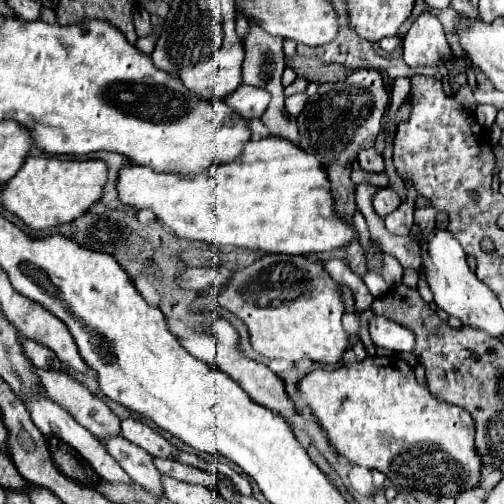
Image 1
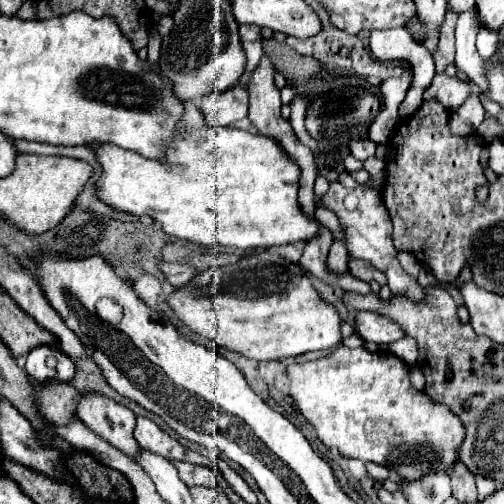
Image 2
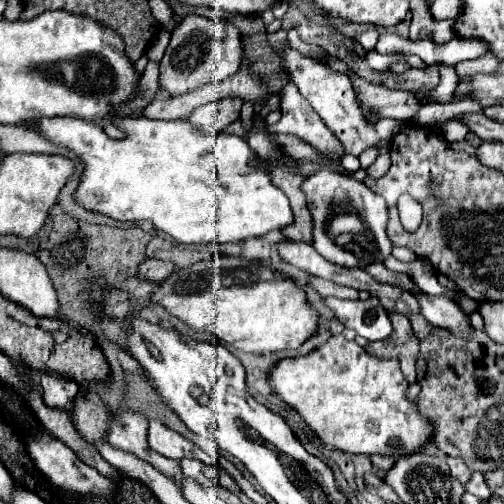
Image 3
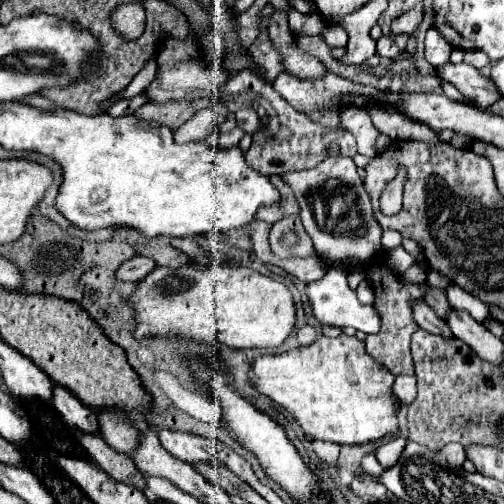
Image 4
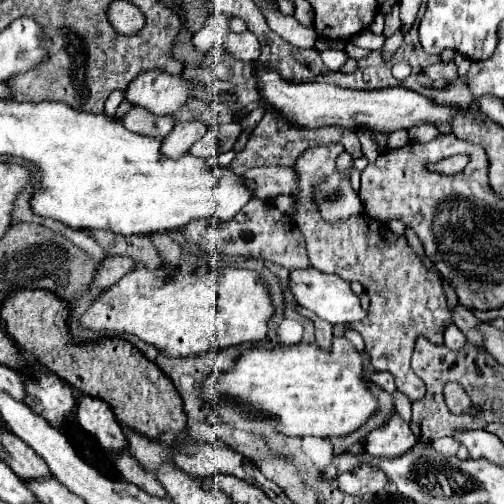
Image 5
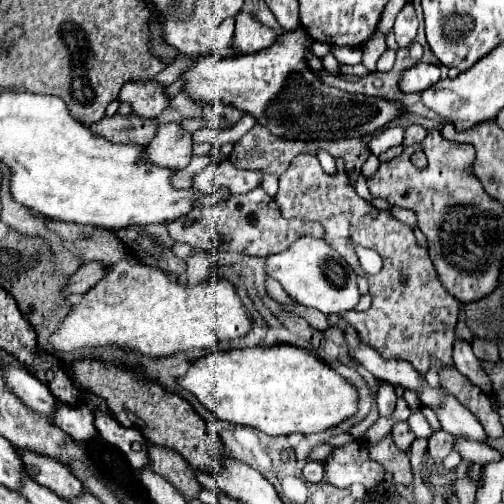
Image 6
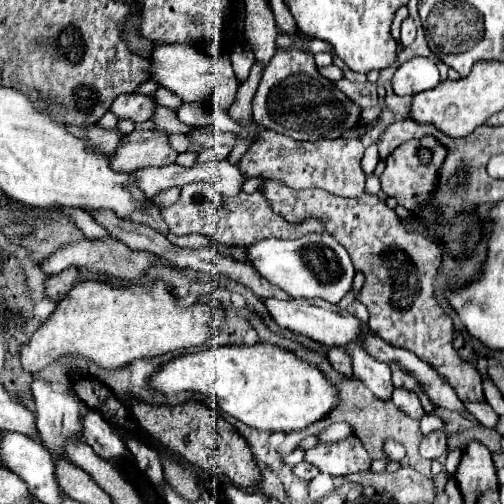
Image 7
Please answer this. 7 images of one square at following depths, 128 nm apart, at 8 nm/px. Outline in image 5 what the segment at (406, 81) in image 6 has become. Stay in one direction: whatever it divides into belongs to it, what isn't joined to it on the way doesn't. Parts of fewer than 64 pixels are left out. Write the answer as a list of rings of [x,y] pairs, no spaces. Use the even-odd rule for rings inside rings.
[[[454,60],[433,64],[424,68],[424,73],[432,81],[443,80],[444,82],[456,82],[456,78],[458,78],[458,68],[456,68],[456,62]]]

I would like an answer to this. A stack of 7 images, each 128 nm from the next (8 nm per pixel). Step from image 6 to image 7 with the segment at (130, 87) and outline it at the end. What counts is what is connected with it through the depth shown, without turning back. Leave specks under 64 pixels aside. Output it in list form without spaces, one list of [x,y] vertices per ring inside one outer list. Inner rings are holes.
[[[124,94],[124,96],[118,96],[110,110],[118,116],[118,118],[128,118],[132,122],[146,122],[154,116],[154,108],[156,108],[156,102],[152,96],[144,96],[144,94]]]

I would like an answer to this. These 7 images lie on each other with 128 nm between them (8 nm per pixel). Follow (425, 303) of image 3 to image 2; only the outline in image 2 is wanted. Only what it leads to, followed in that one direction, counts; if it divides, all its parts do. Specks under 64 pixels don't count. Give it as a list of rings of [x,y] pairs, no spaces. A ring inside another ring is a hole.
[[[330,184],[330,190],[324,196],[324,204],[338,216],[344,236],[348,240],[348,254],[360,260],[366,260],[376,270],[380,270],[392,292],[400,292],[410,296],[412,300],[422,298],[422,286],[416,278],[408,278],[396,260],[396,248],[392,244],[392,220],[388,216],[388,208],[384,208],[382,194],[376,190],[368,190],[364,186],[356,186],[354,190],[344,188],[342,184]]]

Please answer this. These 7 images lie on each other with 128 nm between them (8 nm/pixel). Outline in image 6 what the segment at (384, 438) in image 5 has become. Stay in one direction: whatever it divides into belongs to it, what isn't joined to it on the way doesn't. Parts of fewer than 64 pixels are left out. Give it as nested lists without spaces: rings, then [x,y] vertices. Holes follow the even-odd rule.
[[[380,382],[378,386],[378,416],[380,418],[390,418],[394,414],[394,406],[396,406],[396,394],[394,388],[386,382]],[[394,422],[392,424],[392,430],[390,430],[390,436],[392,436],[392,440],[396,442],[396,446],[400,448],[400,450],[408,450],[410,448],[410,444],[414,442],[414,432],[410,430],[410,426],[408,426],[408,422]]]

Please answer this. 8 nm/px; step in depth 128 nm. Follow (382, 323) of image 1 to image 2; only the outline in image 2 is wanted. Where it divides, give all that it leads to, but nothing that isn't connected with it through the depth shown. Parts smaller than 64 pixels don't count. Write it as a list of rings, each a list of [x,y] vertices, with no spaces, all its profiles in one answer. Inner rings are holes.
[[[356,312],[356,326],[366,342],[376,342],[378,346],[388,346],[404,338],[404,330],[400,328],[400,324],[396,324],[388,316],[374,312]]]

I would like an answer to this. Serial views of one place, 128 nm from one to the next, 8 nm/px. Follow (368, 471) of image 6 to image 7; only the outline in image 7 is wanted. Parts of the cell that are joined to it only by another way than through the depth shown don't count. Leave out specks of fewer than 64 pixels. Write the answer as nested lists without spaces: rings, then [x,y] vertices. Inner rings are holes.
[[[356,436],[334,444],[318,444],[316,448],[306,450],[306,462],[330,476],[368,472],[372,466],[372,458],[364,450],[360,440],[356,440]]]

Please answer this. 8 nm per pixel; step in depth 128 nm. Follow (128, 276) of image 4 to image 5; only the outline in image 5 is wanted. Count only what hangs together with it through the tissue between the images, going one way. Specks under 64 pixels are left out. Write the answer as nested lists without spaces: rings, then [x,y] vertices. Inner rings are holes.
[[[114,256],[114,258],[106,258],[100,272],[94,280],[94,288],[110,288],[112,284],[116,284],[122,276],[126,276],[128,272],[132,272],[132,268],[136,268],[136,262],[132,258],[126,256]]]

